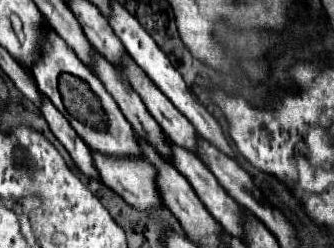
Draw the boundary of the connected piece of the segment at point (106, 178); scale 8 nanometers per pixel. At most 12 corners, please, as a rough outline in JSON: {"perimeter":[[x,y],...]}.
{"perimeter":[[91,155],[101,181],[145,211],[161,201],[147,159]]}

